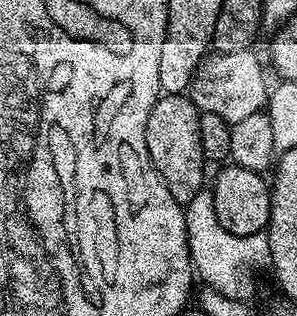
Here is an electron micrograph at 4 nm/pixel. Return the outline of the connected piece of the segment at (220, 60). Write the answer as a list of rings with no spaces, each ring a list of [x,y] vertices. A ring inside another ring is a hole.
[[[251,49],[221,54],[212,52],[200,61],[192,77],[190,97],[201,114],[222,116],[222,120],[231,124],[265,109],[270,85],[260,71],[259,60],[252,53]]]

